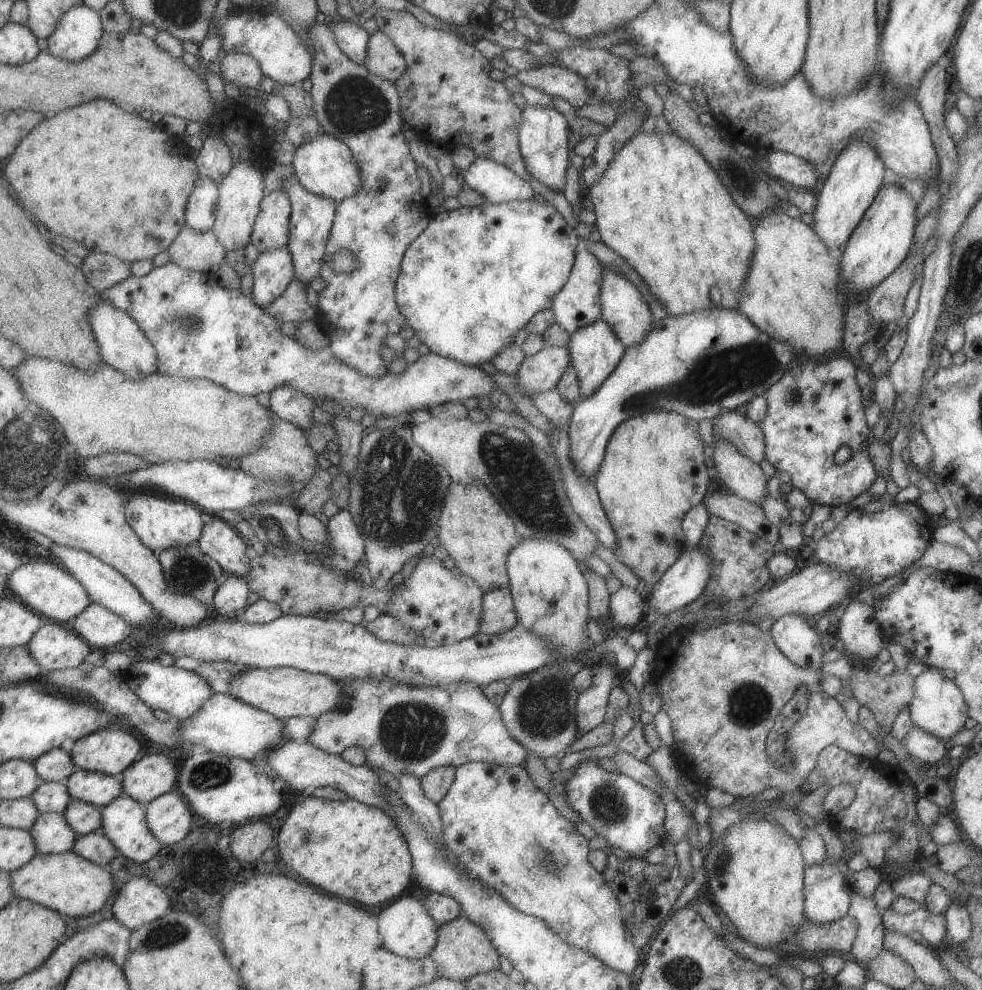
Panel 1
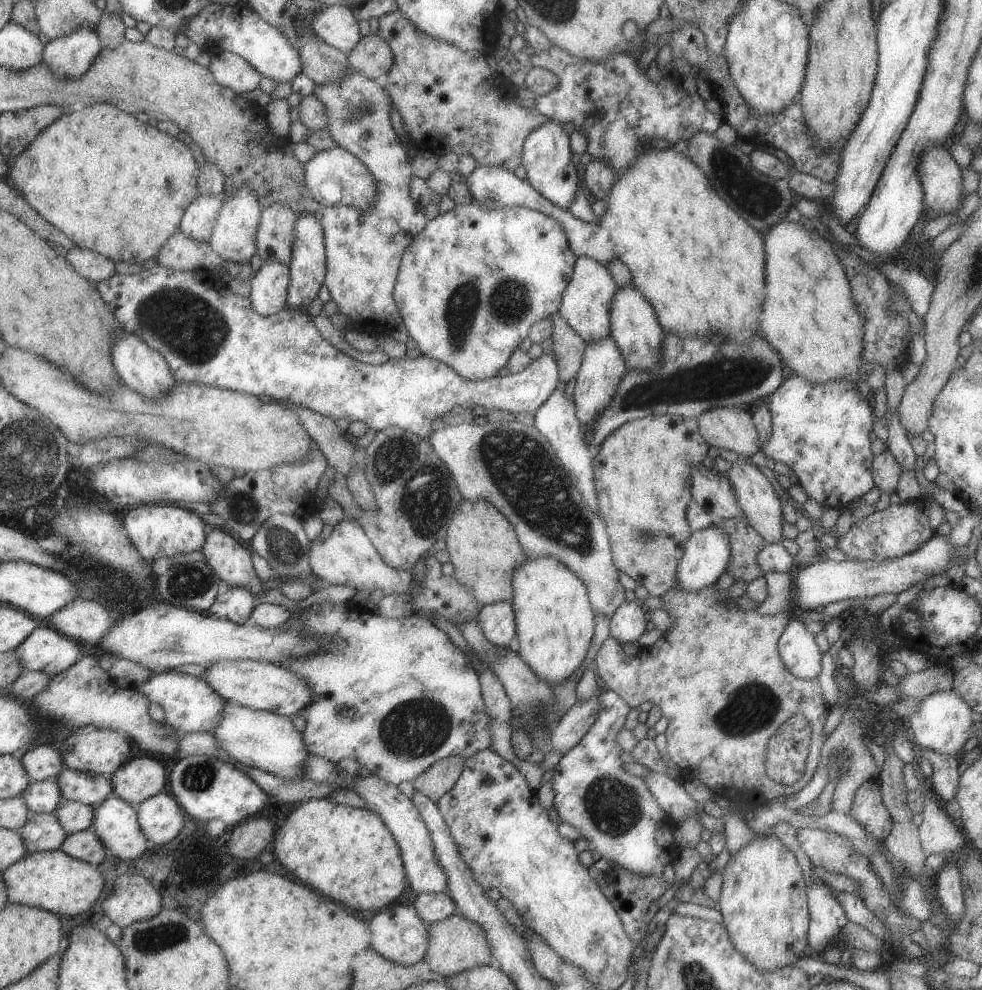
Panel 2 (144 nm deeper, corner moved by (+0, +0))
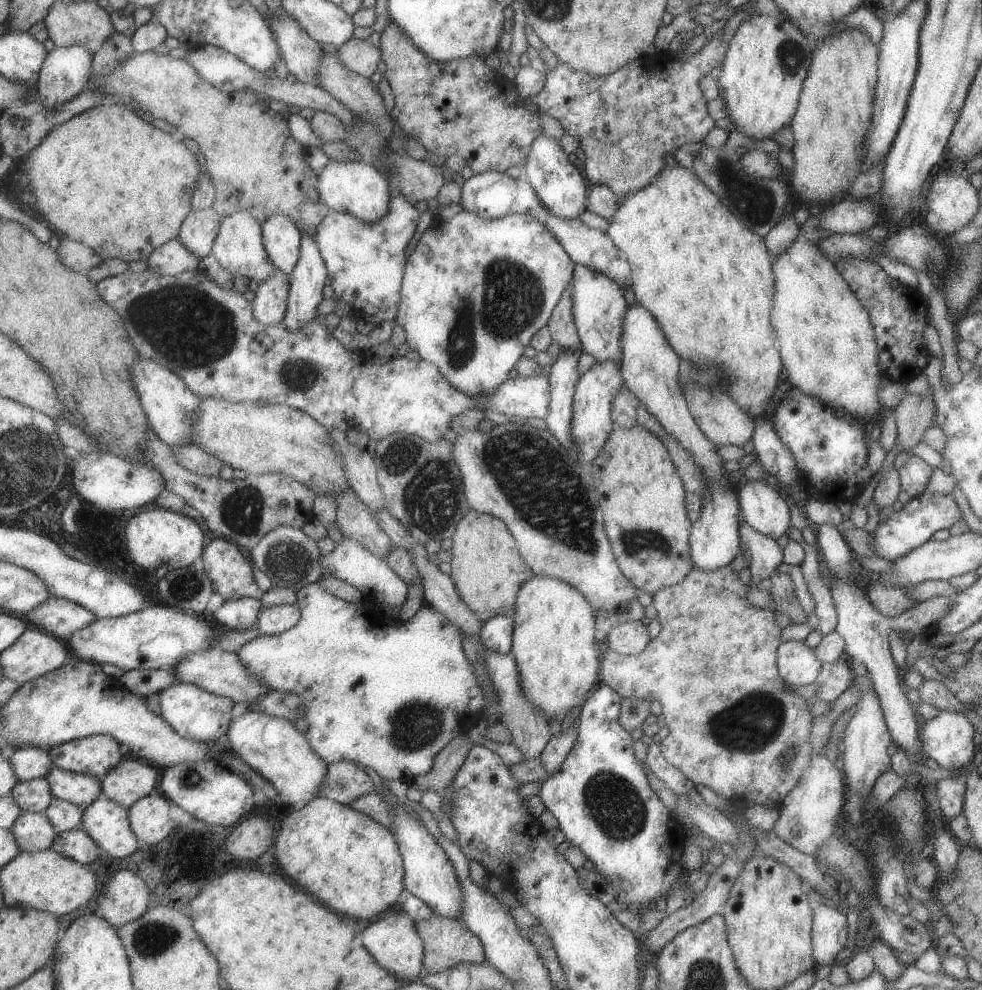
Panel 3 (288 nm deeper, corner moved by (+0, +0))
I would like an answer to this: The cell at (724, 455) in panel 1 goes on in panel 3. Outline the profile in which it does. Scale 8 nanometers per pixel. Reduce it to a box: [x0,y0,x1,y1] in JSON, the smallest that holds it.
[737,480,791,540]

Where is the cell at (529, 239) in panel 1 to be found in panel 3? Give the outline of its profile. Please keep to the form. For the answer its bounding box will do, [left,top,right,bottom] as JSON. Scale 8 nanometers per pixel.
[395,210,575,398]

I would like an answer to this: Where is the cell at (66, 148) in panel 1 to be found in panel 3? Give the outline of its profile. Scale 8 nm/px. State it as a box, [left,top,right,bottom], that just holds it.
[23,104,201,262]

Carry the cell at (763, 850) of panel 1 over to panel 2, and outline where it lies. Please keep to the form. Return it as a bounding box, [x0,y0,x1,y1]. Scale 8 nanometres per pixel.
[717,834,809,972]

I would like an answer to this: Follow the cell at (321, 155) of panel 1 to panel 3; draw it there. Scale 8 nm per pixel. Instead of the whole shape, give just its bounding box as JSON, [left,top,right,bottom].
[317,160,389,222]

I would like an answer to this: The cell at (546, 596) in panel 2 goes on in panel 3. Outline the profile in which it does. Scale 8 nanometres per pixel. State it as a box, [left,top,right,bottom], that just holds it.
[511,576,601,720]

